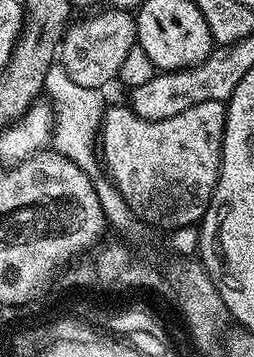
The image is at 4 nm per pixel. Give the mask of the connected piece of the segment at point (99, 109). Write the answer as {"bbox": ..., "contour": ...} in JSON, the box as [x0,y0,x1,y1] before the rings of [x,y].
{"bbox":[43,62,106,175],"contour":[[[58,62],[53,63],[45,75],[43,91],[49,96],[47,99],[54,113],[54,133],[51,141],[53,151],[74,162],[88,175],[97,175],[97,170],[102,166],[97,148],[99,128],[106,111],[105,91],[96,87],[80,86],[78,82],[71,81],[65,68]]]}

